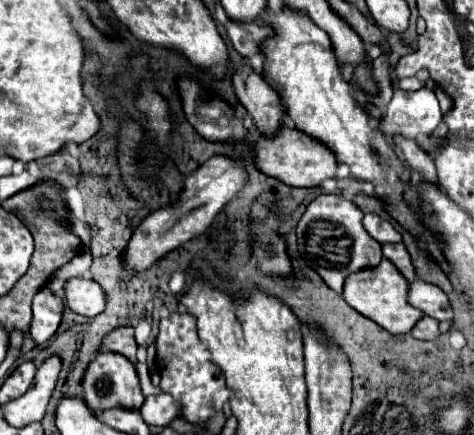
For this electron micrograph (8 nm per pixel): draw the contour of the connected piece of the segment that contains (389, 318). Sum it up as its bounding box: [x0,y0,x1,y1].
[341,244,423,334]

